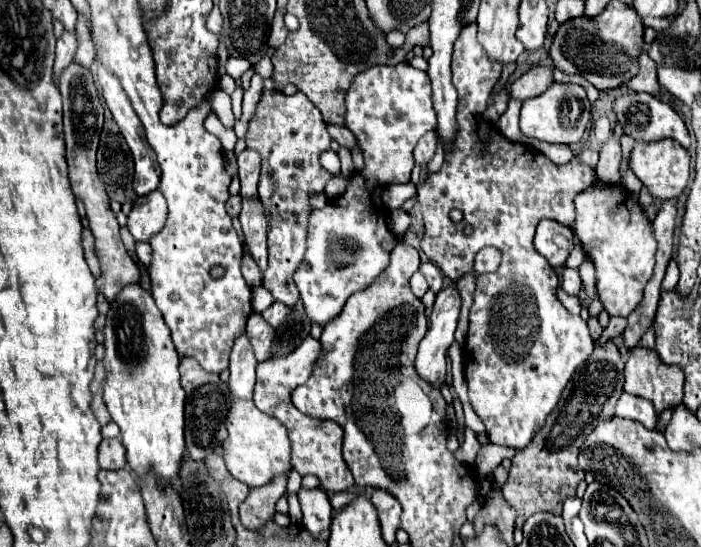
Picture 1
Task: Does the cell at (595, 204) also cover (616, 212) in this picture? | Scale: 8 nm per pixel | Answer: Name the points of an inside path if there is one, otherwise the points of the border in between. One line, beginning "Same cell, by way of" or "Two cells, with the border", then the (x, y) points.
Same cell, by way of (606, 208)

